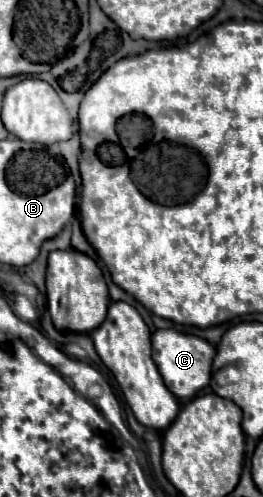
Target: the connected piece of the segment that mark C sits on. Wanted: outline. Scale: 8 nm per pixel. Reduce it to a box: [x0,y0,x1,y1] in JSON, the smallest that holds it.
[152,328,216,398]

